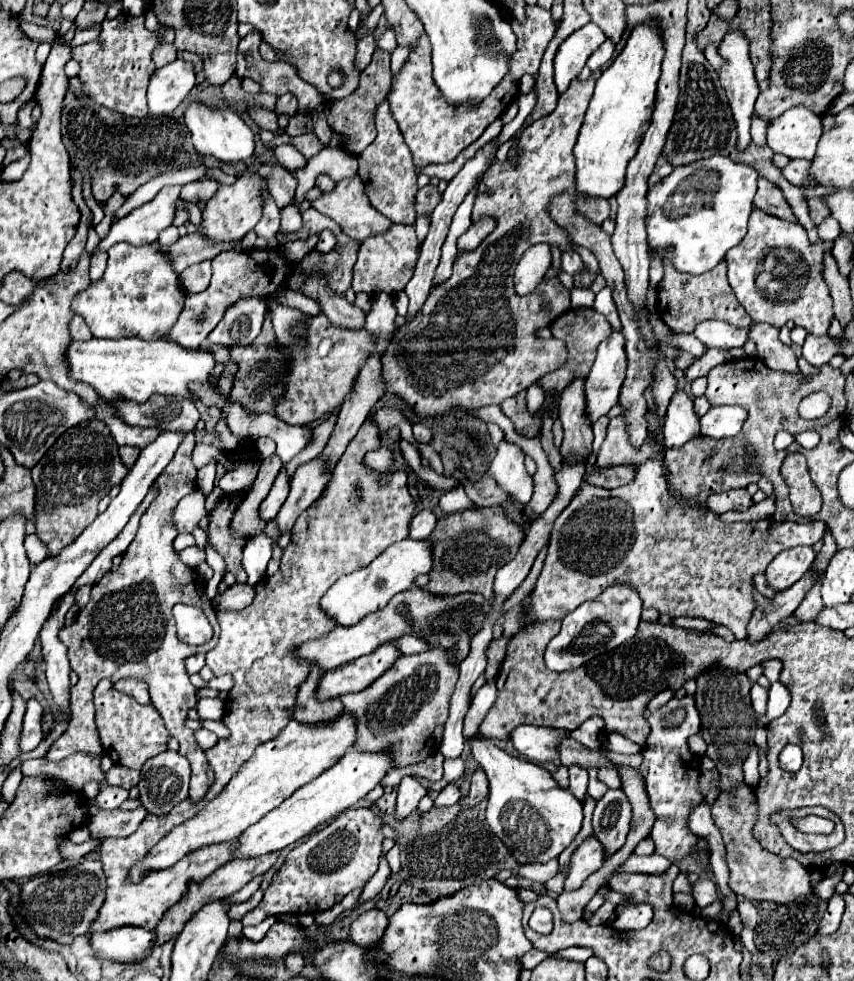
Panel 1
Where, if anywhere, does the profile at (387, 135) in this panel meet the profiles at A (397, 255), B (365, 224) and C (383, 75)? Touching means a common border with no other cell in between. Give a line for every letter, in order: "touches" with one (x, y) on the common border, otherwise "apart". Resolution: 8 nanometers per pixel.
A: touches (403, 224)
B: touches (370, 202)
C: touches (375, 129)

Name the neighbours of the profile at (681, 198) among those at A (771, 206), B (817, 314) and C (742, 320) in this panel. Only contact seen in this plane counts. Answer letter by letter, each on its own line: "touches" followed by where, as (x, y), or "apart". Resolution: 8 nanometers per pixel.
A: touches (755, 192)
B: touches (743, 237)
C: touches (691, 273)

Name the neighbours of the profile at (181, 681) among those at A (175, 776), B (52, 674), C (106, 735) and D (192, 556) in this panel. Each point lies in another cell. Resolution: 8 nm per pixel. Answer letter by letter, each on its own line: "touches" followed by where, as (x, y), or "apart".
A: touches (190, 769)
B: touches (66, 647)
C: touches (94, 712)
D: touches (184, 562)

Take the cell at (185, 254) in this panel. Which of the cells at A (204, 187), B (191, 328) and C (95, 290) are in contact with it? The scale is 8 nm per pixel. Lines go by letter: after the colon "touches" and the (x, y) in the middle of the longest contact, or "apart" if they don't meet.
A: apart
B: touches (220, 252)
C: touches (169, 259)

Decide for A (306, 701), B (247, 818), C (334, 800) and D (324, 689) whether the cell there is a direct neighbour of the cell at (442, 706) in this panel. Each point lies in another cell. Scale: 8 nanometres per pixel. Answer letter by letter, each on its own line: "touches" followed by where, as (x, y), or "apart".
A: touches (342, 703)
B: touches (355, 726)
C: touches (376, 752)
D: touches (374, 680)

